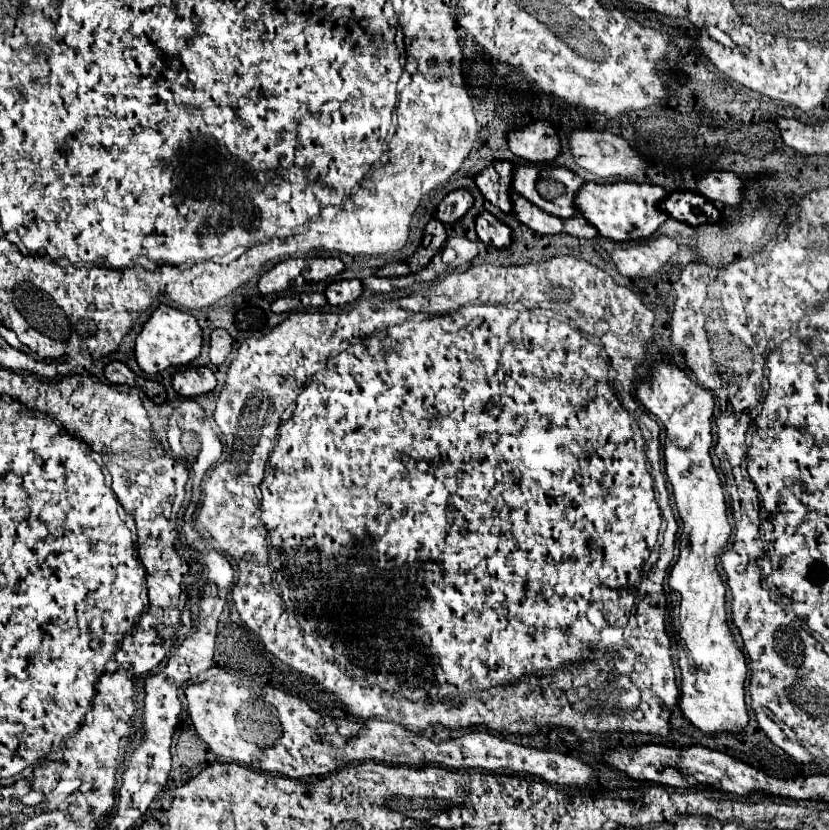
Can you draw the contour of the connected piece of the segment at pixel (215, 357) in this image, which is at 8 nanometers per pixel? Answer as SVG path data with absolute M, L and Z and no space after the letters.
M214 329L210 335L210 359L220 365L232 351L232 337L226 329Z

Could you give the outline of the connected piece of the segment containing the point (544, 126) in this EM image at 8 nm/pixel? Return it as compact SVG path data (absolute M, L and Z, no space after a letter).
M534 121L524 129L506 133L508 149L526 161L554 161L560 155L560 139L548 121Z

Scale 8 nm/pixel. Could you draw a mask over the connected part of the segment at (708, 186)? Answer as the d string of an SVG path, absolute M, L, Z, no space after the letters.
M708 171L698 179L698 193L712 203L738 207L744 197L744 181L730 171Z

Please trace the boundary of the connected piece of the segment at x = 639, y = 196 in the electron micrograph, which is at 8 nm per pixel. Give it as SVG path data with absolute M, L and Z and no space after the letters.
M586 181L582 189L574 197L574 207L578 213L598 229L602 237L612 241L634 241L642 237L650 237L658 225L662 225L668 215L658 207L666 197L666 191L658 185L650 183L592 183Z

